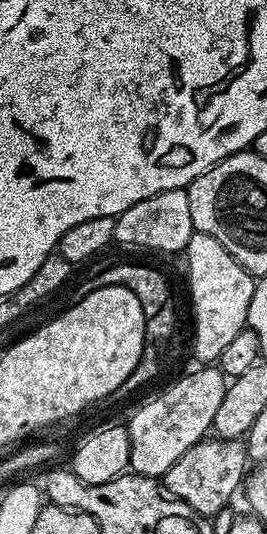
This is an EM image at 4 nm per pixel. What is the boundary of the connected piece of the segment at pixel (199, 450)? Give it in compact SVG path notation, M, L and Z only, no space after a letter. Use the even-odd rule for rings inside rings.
M203 438L192 446L160 478L160 483L169 495L182 500L201 516L211 518L224 510L234 496L234 491L243 487L248 471L246 445L242 440L223 440L221 438Z

